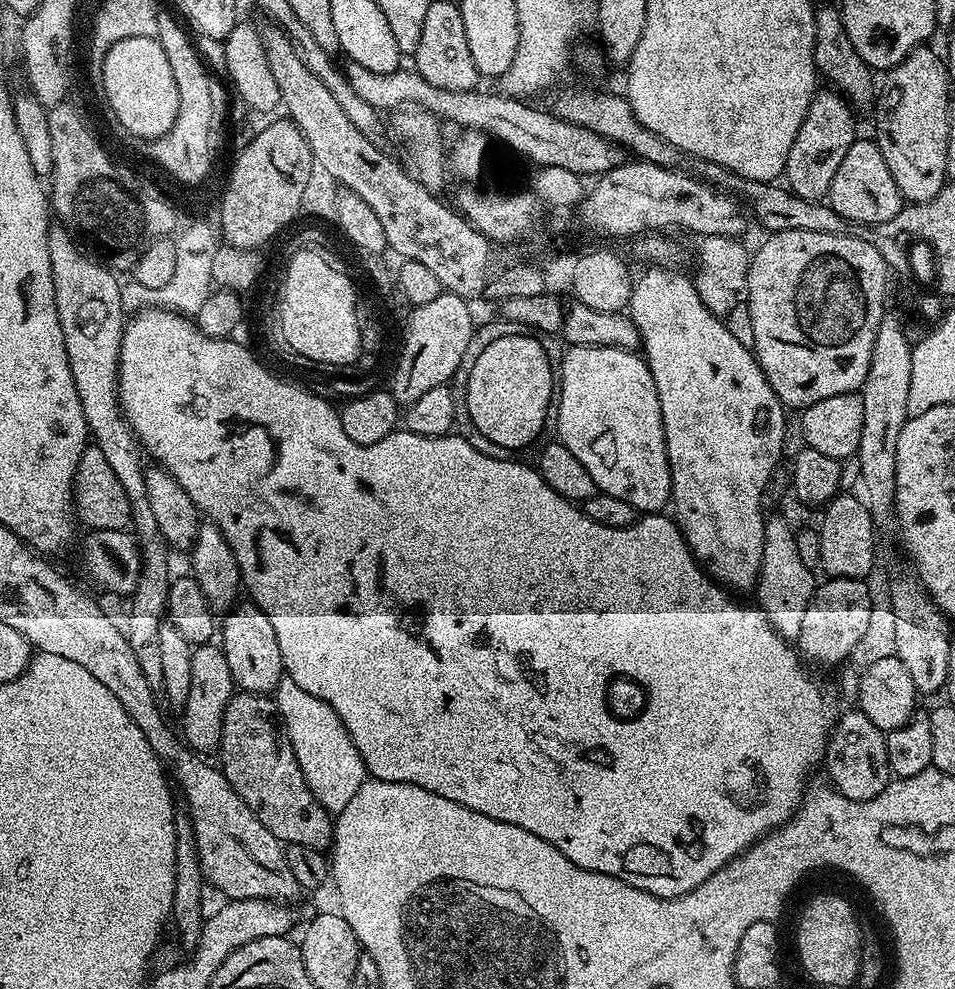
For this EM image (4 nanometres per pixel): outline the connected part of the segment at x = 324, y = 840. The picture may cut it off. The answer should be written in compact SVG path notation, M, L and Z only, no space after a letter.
M237 691L222 718L219 763L230 786L250 806L250 810L285 845L301 844L321 850L331 849L333 817L317 802L304 781L287 735L281 731L276 702L271 695Z

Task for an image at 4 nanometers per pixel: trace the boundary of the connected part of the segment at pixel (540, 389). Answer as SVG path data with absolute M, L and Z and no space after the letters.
M530 335L515 342L501 342L497 348L484 352L476 364L470 378L470 416L476 416L478 430L501 446L522 450L527 444L536 444L546 417L546 408L550 402L551 380L554 371L547 360L546 350L535 335Z

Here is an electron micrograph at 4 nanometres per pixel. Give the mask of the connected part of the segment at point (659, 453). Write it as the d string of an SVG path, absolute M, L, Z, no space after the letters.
M569 347L558 375L562 382L557 426L559 443L564 444L582 466L586 466L599 491L614 494L614 498L622 498L622 502L630 502L640 514L656 514L667 509L672 499L672 471L668 465L658 390L647 359L626 348Z

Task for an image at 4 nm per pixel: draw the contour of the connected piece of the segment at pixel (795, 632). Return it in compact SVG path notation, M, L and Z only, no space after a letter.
M769 515L764 522L762 566L754 595L760 599L757 600L758 606L766 614L774 630L789 642L799 641L802 618L816 595L818 580L812 576L815 576L813 569L807 568L798 555L796 528L788 525L780 516Z

